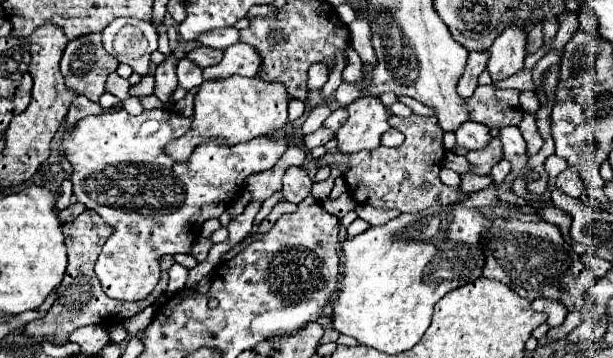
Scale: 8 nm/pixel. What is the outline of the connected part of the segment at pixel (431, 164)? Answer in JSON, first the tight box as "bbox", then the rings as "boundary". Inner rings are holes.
{"bbox":[316,115,474,213],"boundary":[[[412,115],[408,119],[392,117],[390,125],[404,133],[404,143],[400,147],[378,147],[374,151],[360,153],[326,153],[316,159],[318,167],[326,165],[348,165],[348,171],[342,175],[352,199],[358,205],[372,205],[384,209],[398,209],[402,213],[416,213],[430,205],[448,205],[456,201],[464,201],[474,193],[464,193],[462,189],[448,187],[440,181],[438,171],[444,159],[442,145],[442,129],[436,117],[420,117]]]}

